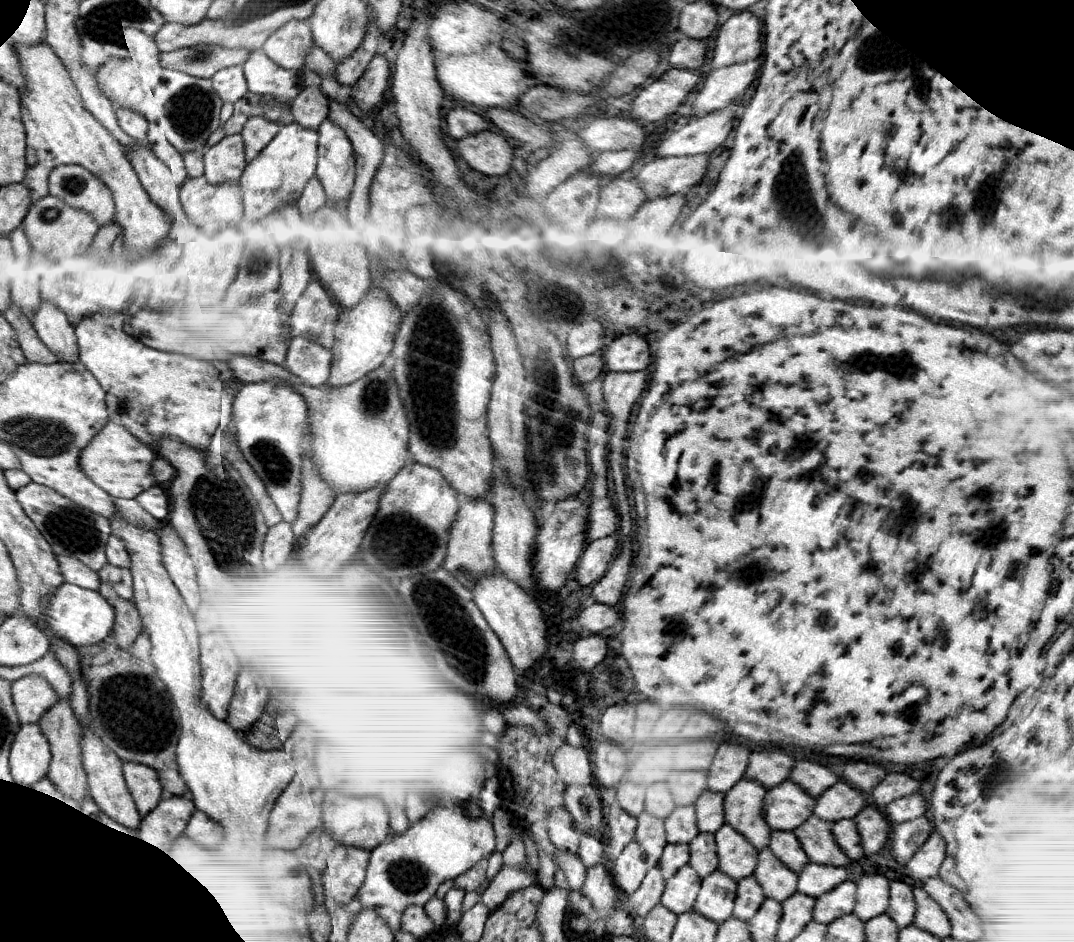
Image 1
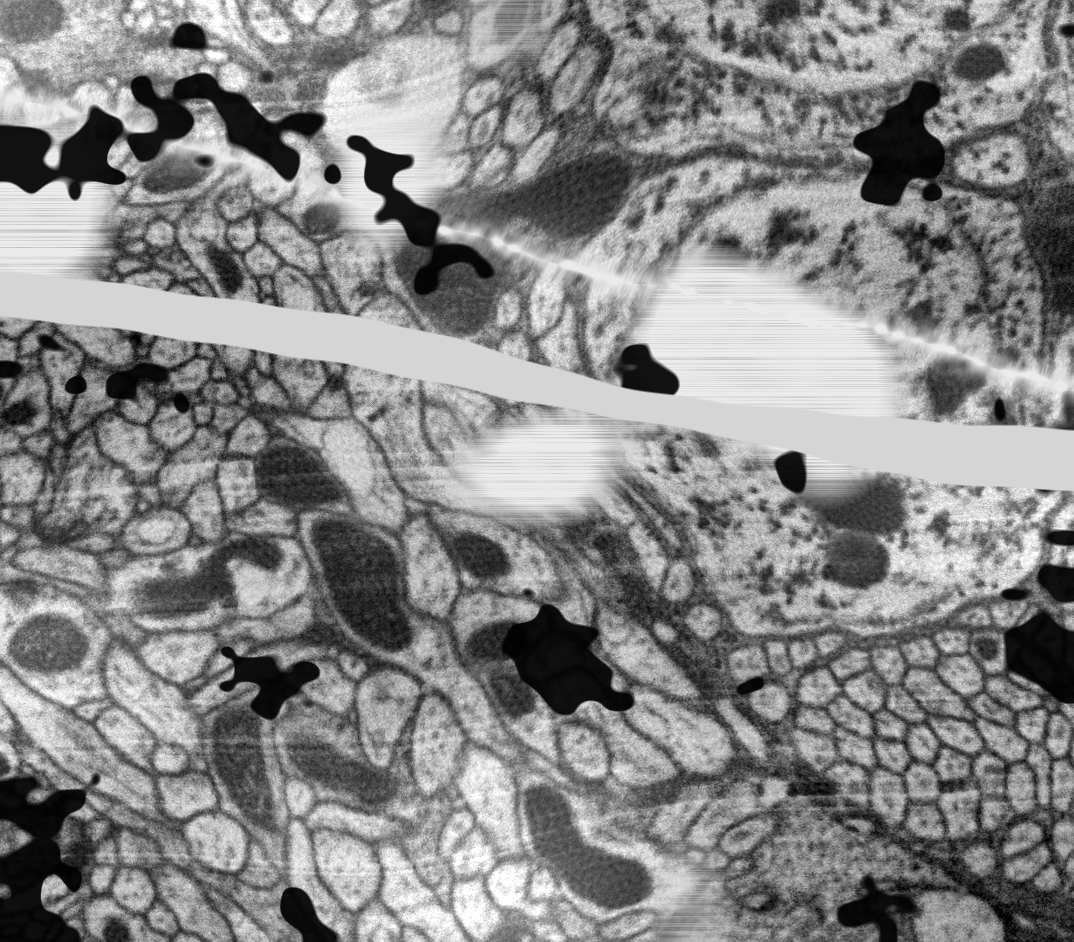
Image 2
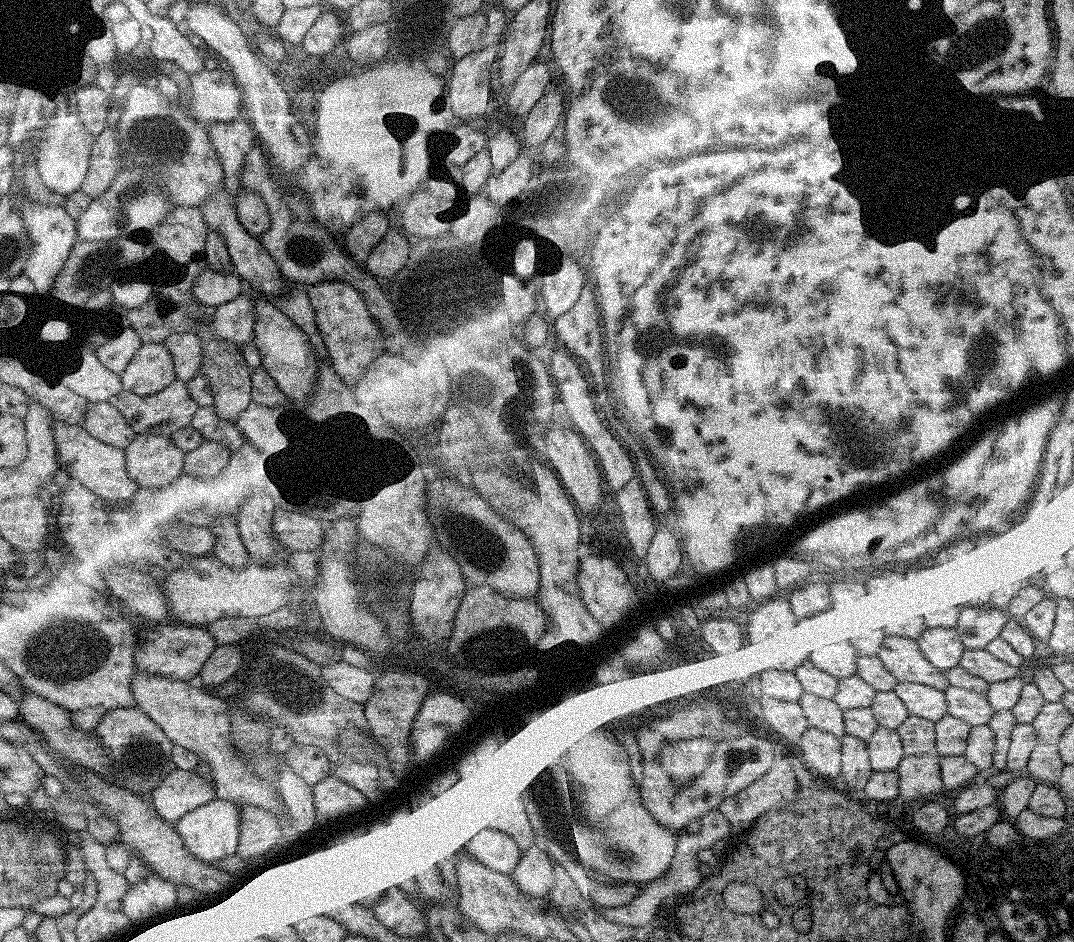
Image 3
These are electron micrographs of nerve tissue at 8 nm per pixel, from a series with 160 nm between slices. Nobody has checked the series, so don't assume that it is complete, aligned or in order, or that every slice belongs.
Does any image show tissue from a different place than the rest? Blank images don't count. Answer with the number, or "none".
none

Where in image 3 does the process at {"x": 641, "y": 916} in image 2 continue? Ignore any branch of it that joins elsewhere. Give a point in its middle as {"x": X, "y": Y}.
{"x": 601, "y": 894}

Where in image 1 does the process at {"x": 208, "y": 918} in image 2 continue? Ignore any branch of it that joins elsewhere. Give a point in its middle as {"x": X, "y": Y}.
{"x": 59, "y": 725}

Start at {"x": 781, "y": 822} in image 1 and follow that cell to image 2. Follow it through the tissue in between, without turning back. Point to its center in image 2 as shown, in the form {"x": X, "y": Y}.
{"x": 962, "y": 675}

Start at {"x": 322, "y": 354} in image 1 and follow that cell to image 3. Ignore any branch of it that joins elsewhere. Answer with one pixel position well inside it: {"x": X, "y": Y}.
{"x": 300, "y": 533}

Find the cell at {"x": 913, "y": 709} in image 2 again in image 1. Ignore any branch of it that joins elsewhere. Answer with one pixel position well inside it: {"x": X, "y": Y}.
{"x": 708, "y": 808}

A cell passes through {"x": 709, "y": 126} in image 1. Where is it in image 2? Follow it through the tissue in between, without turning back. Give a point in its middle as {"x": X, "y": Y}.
{"x": 553, "y": 5}

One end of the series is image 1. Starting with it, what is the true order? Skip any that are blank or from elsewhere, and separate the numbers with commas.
1, 3, 2

